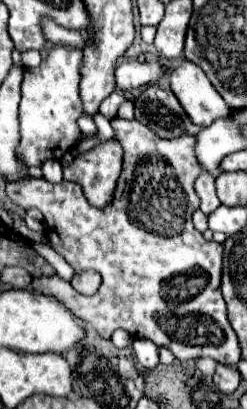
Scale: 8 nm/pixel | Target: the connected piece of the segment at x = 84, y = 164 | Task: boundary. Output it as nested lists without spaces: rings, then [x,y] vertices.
[[[110,139],[64,165],[64,181],[78,183],[92,207],[108,207],[122,171],[122,147]]]

